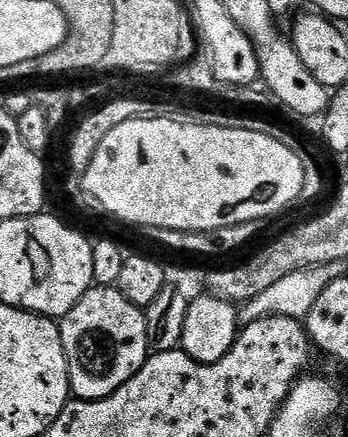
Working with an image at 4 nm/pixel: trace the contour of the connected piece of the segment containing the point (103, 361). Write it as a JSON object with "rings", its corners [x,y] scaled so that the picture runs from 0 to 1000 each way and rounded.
{"rings":[[[333,657],[253,661],[213,707],[193,723],[172,728],[170,751],[181,803],[198,833],[198,886],[207,906],[236,918],[282,918],[316,908],[339,886],[376,870],[434,815],[417,707],[376,696]]]}

